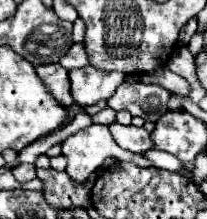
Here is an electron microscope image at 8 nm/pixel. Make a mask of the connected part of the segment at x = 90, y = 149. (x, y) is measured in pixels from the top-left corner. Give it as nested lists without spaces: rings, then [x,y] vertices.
[[[90,125],[64,139],[62,155],[66,157],[66,173],[80,185],[86,183],[86,179],[110,157],[118,161],[132,161],[138,167],[154,167],[154,163],[150,163],[142,153],[122,151],[104,125]]]

